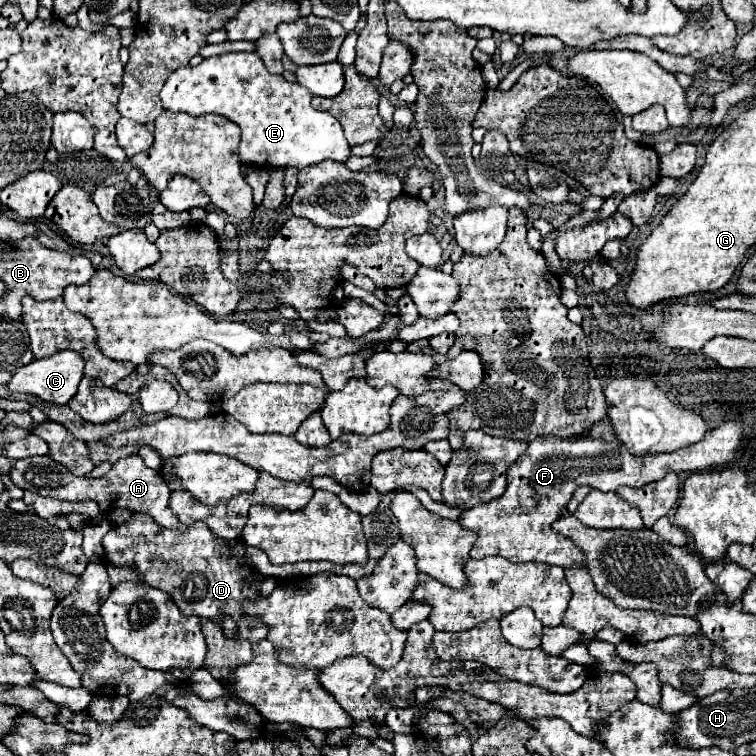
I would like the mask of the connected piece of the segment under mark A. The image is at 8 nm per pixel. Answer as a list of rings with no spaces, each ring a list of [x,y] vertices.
[[[136,454],[118,460],[110,468],[110,472],[102,478],[74,476],[64,466],[58,466],[58,462],[54,462],[50,456],[30,456],[22,460],[14,460],[10,478],[18,488],[32,490],[42,496],[50,496],[58,500],[94,500],[104,510],[104,514],[112,508],[126,508],[130,512],[150,514],[156,520],[156,524],[164,528],[174,528],[176,524],[180,524],[168,506],[170,500],[168,484],[162,480],[160,472],[144,466],[144,462]]]

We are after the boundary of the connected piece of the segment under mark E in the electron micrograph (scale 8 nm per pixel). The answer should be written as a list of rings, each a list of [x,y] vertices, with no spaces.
[[[226,52],[202,60],[198,66],[174,70],[160,90],[162,108],[192,116],[218,114],[242,130],[238,156],[254,168],[306,168],[322,160],[346,162],[352,152],[340,122],[312,108],[310,90],[270,74],[256,52]]]

